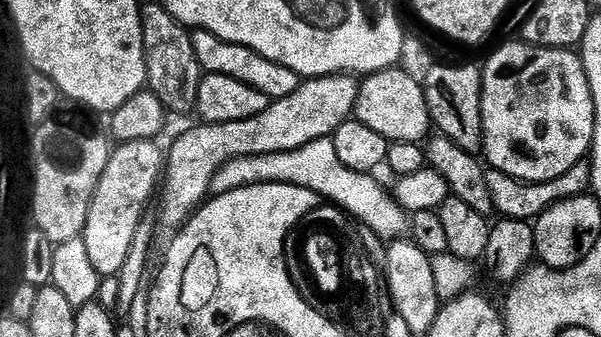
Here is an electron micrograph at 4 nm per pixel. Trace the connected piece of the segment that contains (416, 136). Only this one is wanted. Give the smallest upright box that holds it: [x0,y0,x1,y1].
[354,70,433,143]

